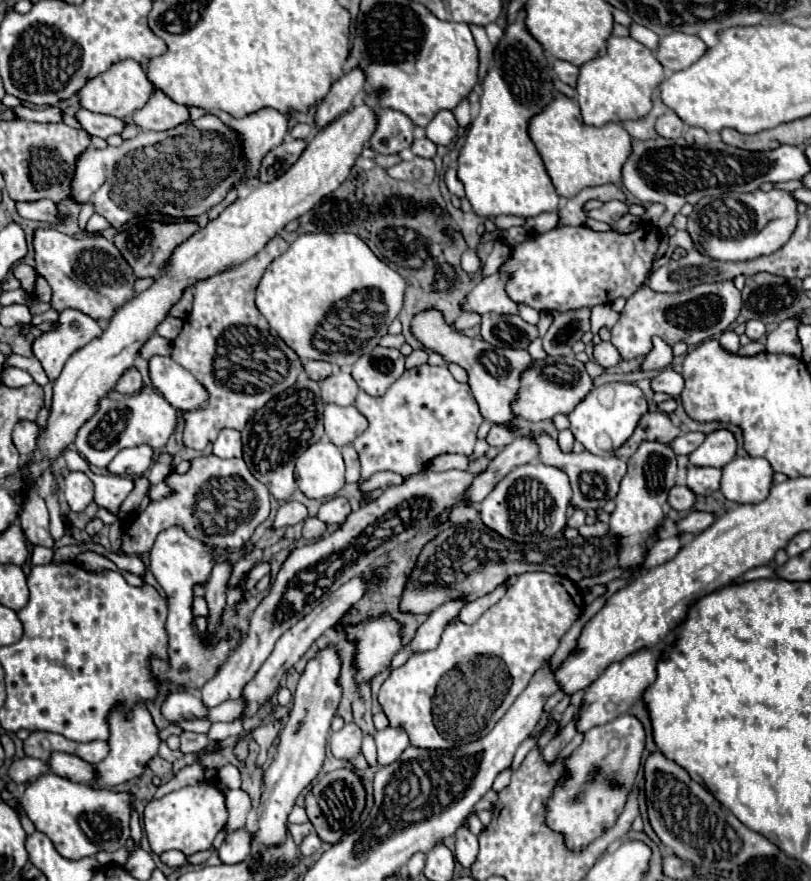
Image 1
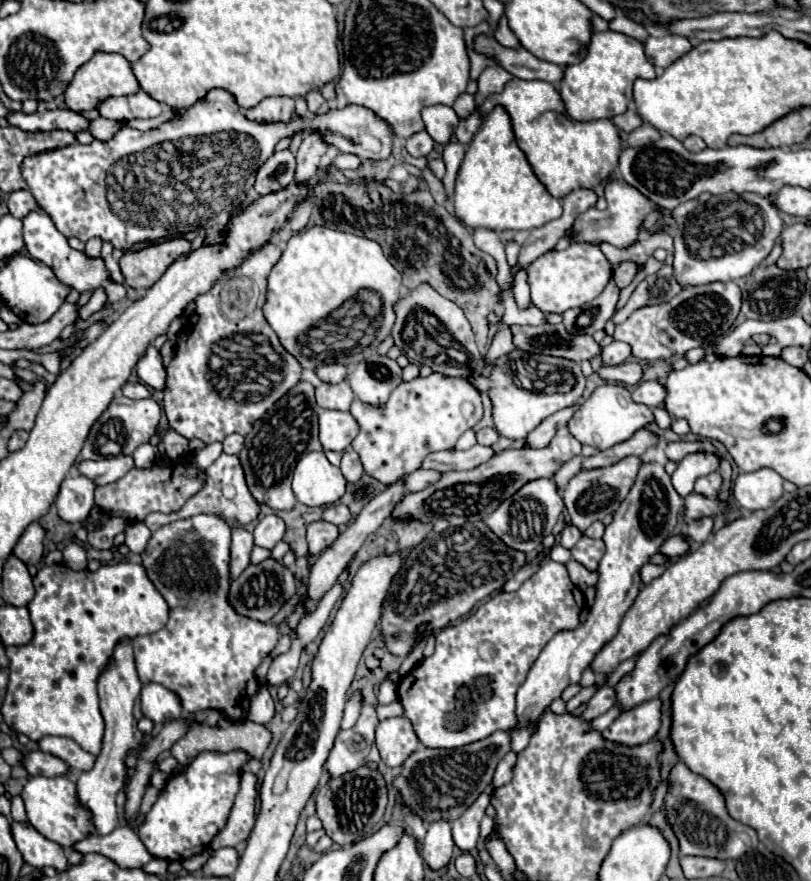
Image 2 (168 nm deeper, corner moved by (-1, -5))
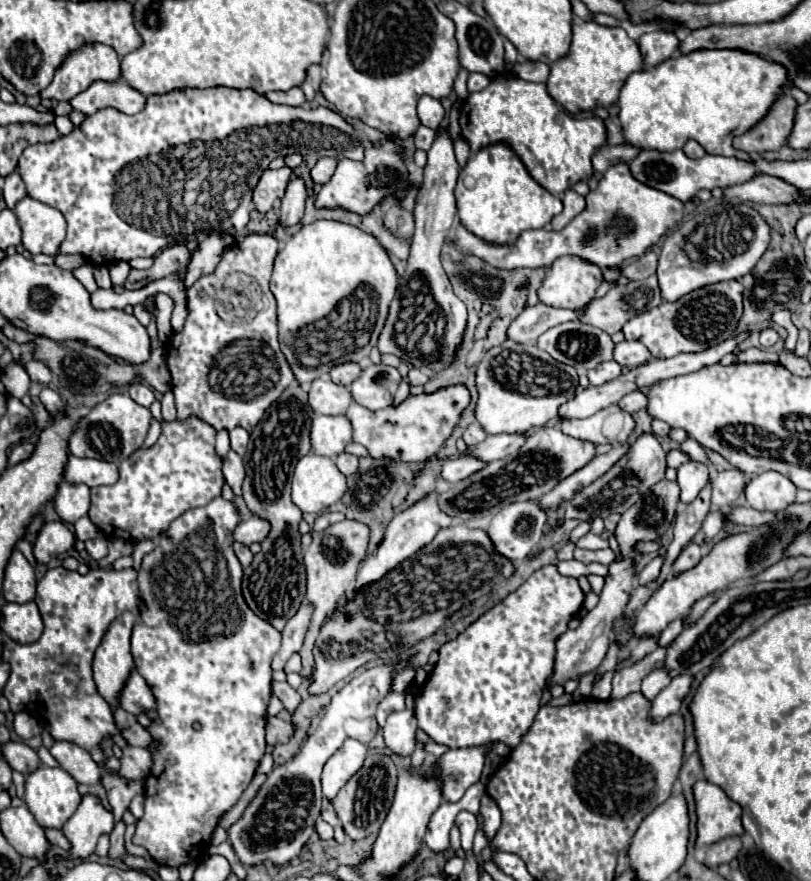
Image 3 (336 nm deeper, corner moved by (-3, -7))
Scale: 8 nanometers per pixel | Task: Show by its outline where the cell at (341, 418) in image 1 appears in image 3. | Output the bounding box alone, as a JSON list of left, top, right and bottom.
[310,416,352,458]

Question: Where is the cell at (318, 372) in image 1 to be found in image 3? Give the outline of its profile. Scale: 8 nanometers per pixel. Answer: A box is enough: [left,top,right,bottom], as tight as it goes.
[330,362,362,386]

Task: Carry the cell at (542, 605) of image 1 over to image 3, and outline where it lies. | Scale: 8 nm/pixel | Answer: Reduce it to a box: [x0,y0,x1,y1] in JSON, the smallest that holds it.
[416,566,584,748]

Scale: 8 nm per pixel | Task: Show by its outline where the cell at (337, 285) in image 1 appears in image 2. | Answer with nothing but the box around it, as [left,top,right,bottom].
[262,226,400,370]

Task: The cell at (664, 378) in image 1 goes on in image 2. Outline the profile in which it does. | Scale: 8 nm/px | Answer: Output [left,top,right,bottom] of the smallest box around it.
[632,380,664,408]

